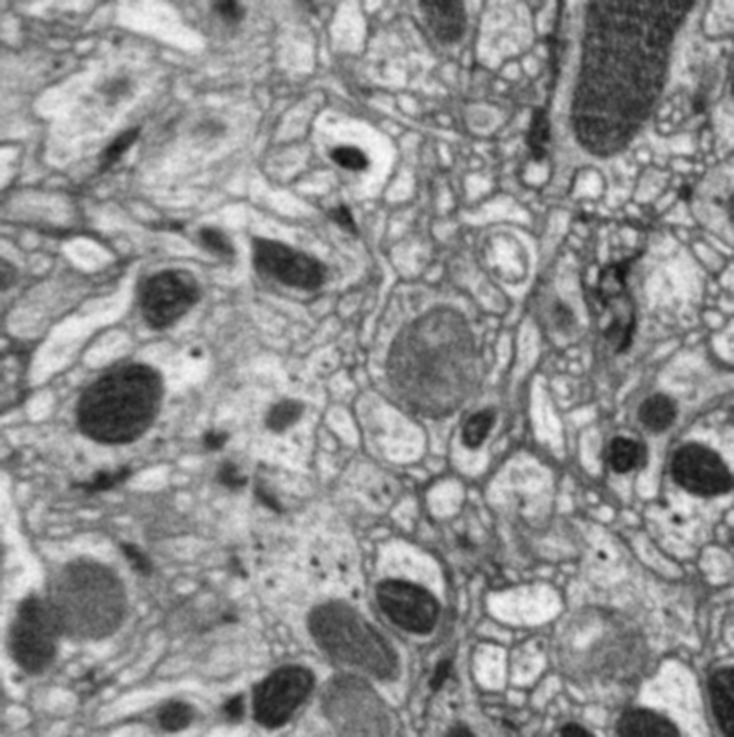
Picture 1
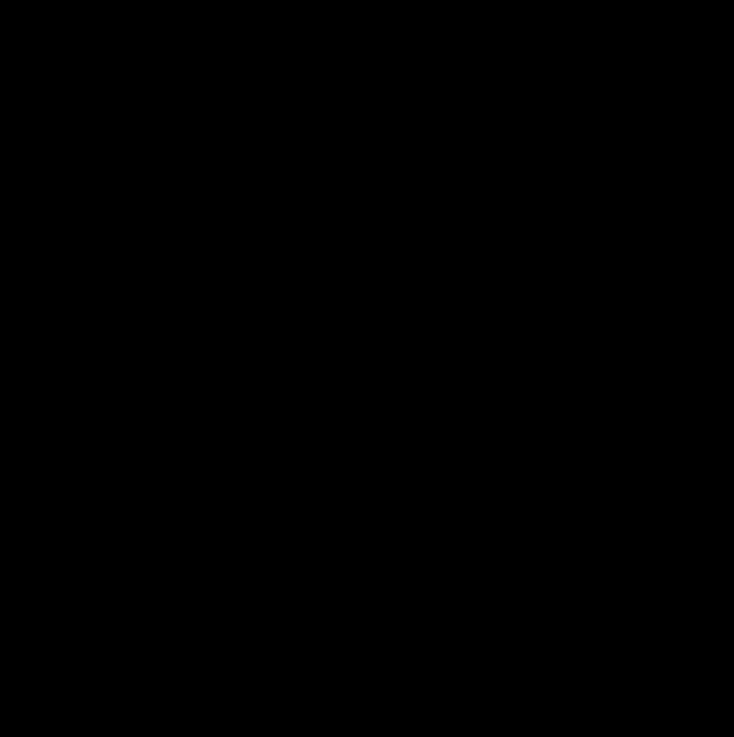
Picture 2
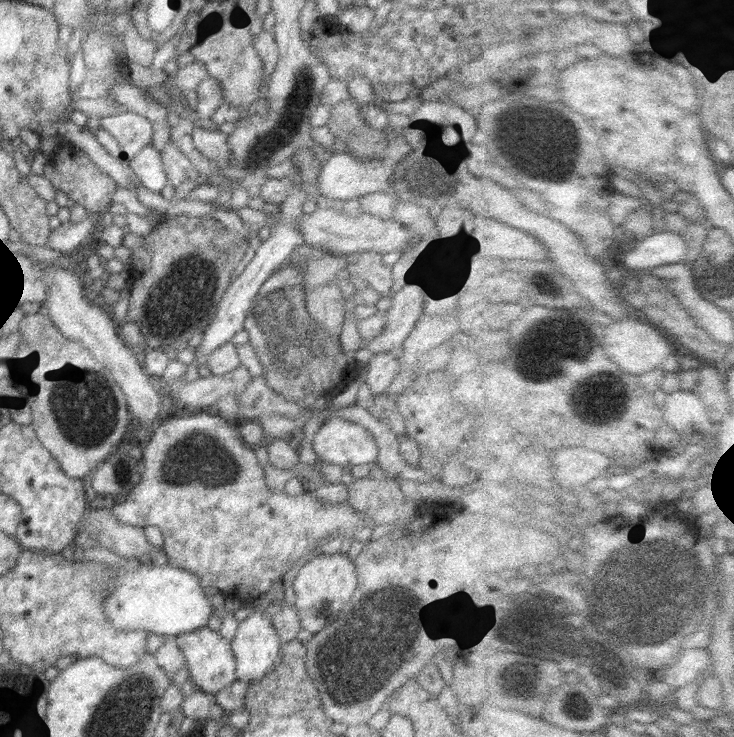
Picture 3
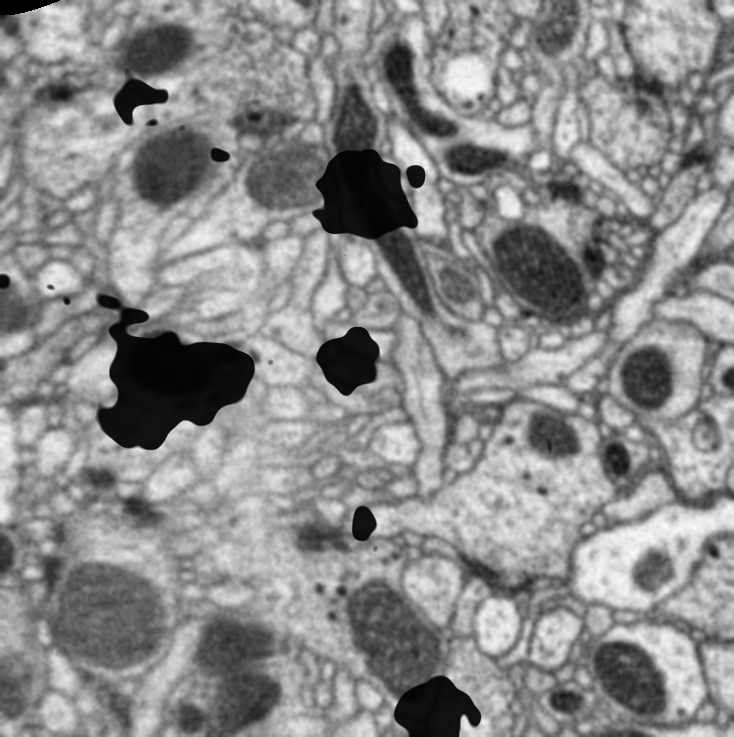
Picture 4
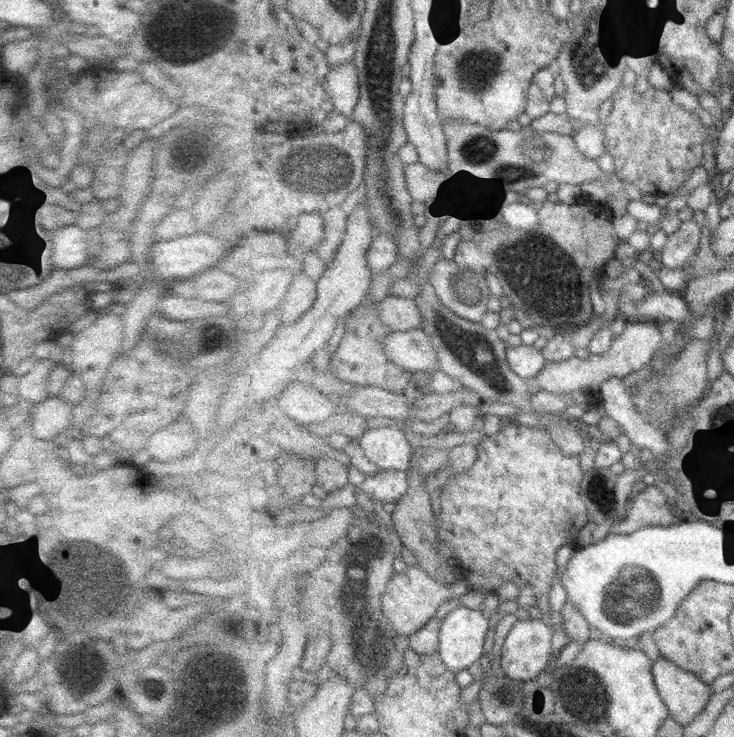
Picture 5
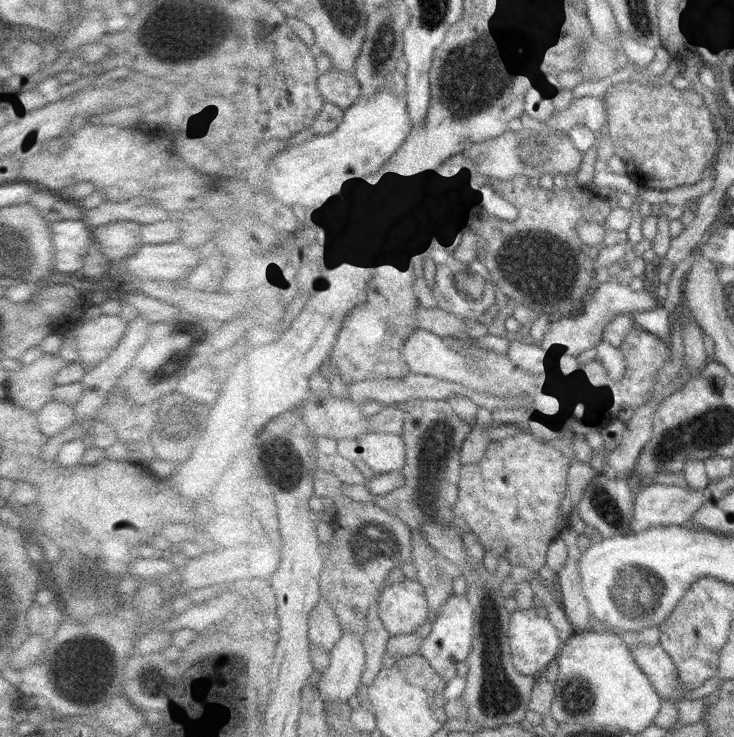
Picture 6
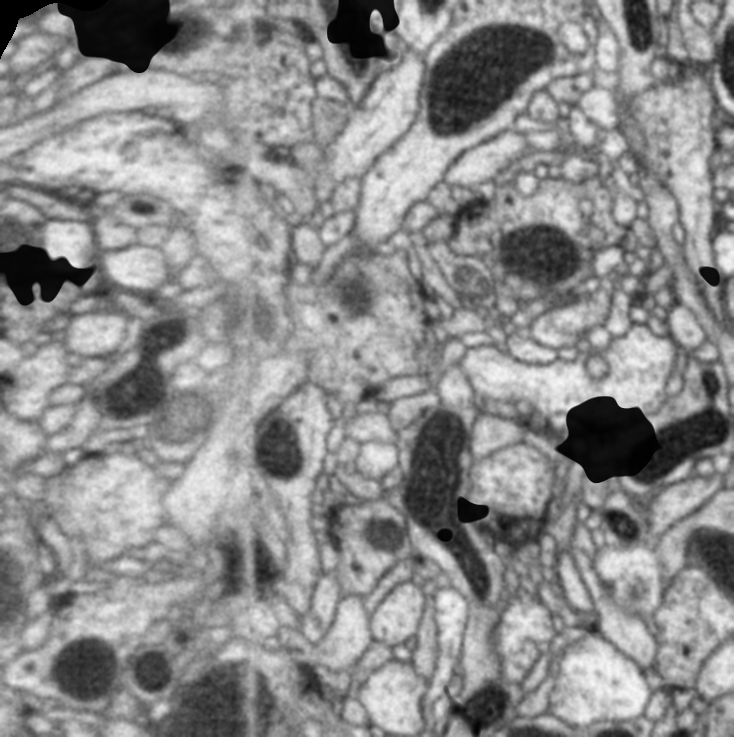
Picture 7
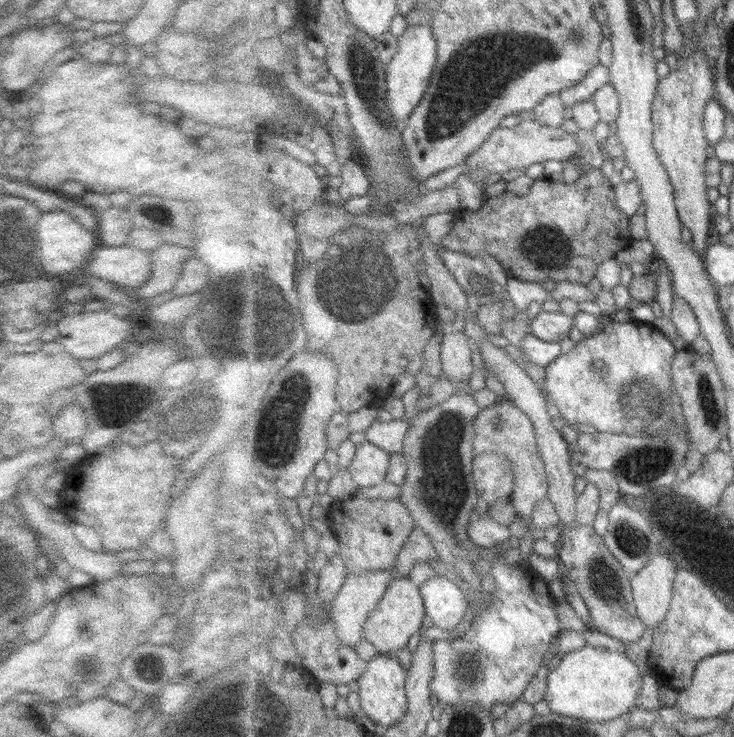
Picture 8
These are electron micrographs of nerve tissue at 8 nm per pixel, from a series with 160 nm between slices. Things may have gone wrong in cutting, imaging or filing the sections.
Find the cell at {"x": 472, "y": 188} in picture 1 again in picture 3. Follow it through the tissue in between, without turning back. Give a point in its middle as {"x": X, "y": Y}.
{"x": 212, "y": 145}

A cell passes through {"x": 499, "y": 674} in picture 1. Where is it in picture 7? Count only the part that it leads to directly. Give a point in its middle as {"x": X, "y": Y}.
{"x": 453, "y": 608}

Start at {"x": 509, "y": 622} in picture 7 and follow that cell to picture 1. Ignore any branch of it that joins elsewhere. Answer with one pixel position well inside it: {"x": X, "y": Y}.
{"x": 531, "y": 659}

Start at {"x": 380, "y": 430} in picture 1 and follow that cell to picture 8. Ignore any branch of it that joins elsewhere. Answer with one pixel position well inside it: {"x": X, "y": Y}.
{"x": 369, "y": 468}

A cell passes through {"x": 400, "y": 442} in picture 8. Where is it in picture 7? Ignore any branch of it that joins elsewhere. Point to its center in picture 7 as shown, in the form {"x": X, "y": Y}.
{"x": 369, "y": 427}

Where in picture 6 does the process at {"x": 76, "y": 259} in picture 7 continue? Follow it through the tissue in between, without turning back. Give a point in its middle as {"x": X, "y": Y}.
{"x": 71, "y": 238}

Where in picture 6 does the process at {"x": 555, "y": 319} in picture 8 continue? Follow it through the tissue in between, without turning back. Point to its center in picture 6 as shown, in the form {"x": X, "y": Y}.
{"x": 574, "y": 335}

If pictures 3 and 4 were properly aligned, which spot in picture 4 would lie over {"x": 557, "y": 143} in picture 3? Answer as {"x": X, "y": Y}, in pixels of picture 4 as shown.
{"x": 154, "y": 164}

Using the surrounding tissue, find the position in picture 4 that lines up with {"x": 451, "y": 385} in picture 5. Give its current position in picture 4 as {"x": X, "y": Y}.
{"x": 452, "y": 376}

